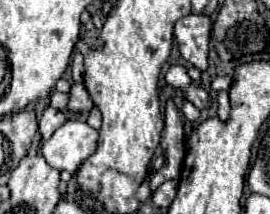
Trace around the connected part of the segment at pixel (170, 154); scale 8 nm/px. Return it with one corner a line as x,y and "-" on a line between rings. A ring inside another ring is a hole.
168,100
168,104
166,104
166,126
164,126
164,132
162,132
162,142
160,142
162,150
164,150
164,166
150,180
152,192
160,184
164,184
166,180
178,180
182,160
184,160
184,154
186,154
184,138
186,138
186,134
184,134
182,120
178,116
178,108
174,106
172,100

